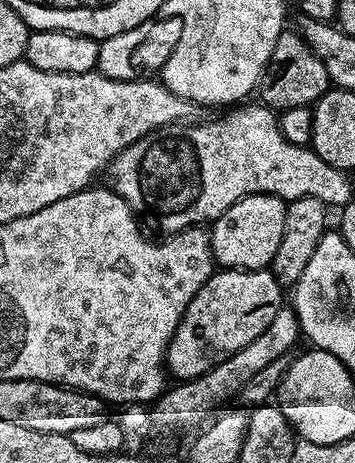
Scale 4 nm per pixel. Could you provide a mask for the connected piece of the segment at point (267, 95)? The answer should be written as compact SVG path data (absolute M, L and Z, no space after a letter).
M292 28L283 30L278 36L278 44L274 44L274 52L270 56L268 67L260 77L259 101L269 110L277 112L303 106L311 107L328 89L330 89L330 83L326 64L322 64L318 56L314 56L303 34Z

